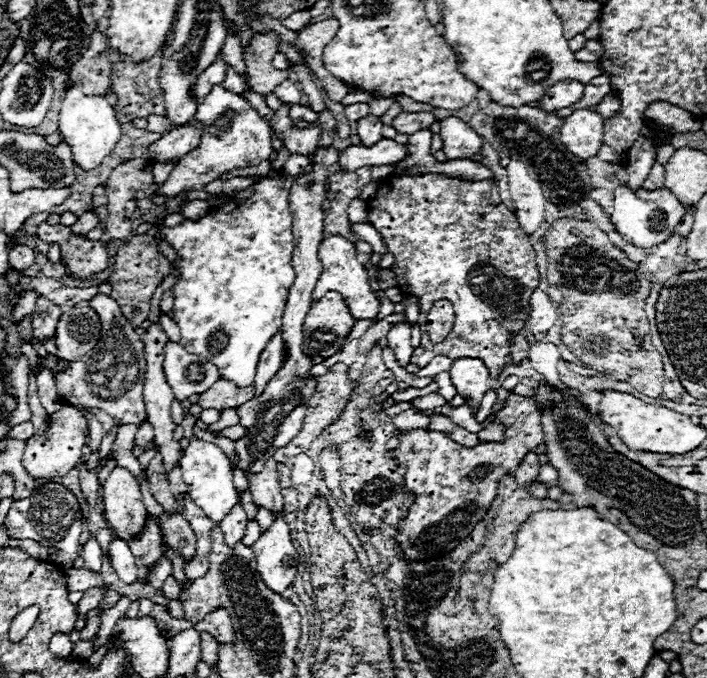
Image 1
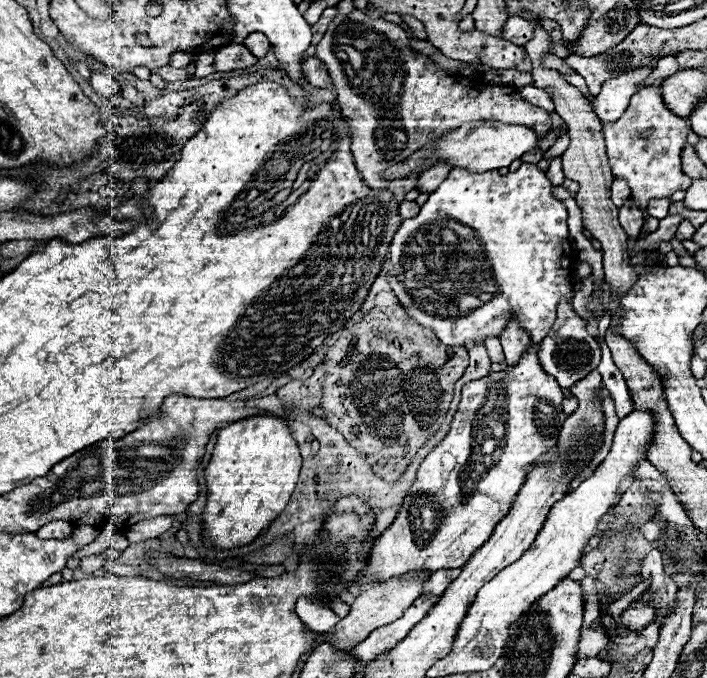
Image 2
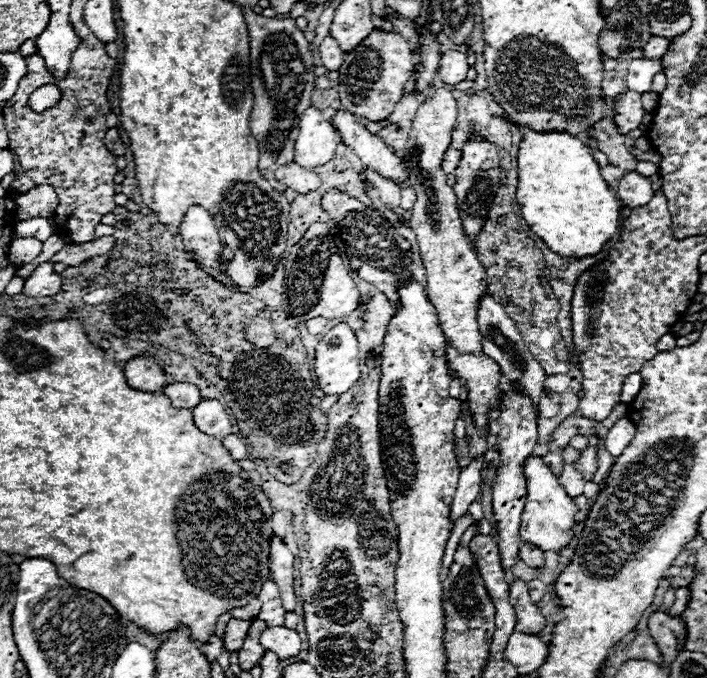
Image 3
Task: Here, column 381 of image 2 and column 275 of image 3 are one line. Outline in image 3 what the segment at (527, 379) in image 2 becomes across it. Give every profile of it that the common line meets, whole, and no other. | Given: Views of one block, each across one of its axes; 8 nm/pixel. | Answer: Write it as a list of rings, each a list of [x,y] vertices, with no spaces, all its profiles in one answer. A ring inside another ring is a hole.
[[[274,536],[270,544],[270,558],[268,558],[268,568],[272,568],[272,578],[280,588],[282,604],[286,612],[292,612],[296,608],[296,594],[294,594],[294,554],[288,550],[288,546]]]

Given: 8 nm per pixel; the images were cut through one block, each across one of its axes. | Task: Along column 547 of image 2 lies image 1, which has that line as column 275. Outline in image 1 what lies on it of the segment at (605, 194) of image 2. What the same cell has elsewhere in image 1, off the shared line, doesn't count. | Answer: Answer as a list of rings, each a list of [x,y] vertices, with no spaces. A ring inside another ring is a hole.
[[[256,32],[250,46],[242,50],[242,58],[246,62],[248,82],[254,92],[268,94],[284,80],[288,80],[286,70],[276,70],[272,66],[274,56],[278,54],[278,36],[276,32],[260,34]]]

